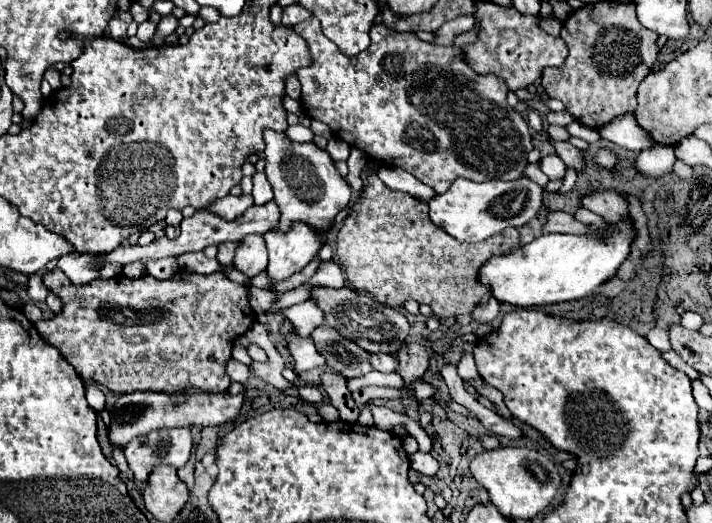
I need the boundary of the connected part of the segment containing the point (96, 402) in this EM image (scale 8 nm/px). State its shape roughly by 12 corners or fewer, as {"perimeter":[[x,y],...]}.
{"perimeter":[[88,386],[85,396],[97,412],[105,408],[106,397],[98,386]]}

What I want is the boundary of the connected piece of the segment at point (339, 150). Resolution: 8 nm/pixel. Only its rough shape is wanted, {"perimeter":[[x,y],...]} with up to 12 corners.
{"perimeter":[[336,138],[328,140],[326,150],[332,160],[348,160],[350,144]]}

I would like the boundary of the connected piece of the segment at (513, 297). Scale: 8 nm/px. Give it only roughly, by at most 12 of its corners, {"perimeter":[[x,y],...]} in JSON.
{"perimeter":[[630,216],[542,234],[480,282],[522,308],[590,296],[628,258]]}

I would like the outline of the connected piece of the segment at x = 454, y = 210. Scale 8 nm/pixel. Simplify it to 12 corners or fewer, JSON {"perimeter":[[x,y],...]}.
{"perimeter":[[458,178],[430,220],[458,242],[530,222],[544,188]]}

